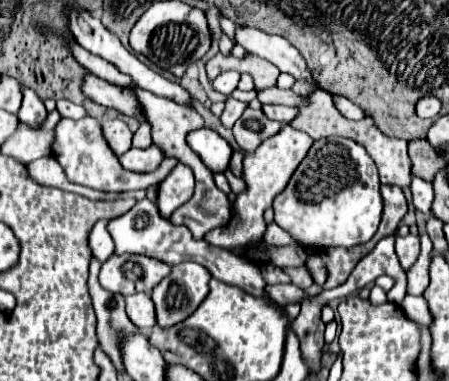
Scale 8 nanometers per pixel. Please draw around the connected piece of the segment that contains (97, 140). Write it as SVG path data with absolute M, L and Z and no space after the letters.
M86 115L82 119L68 119L62 117L54 127L54 143L52 143L52 157L60 163L70 183L86 185L98 191L132 191L132 189L146 189L148 185L160 183L176 165L178 159L164 159L160 167L154 173L130 173L128 169L122 169L116 153L106 145L106 139L102 137L102 125L98 119Z

